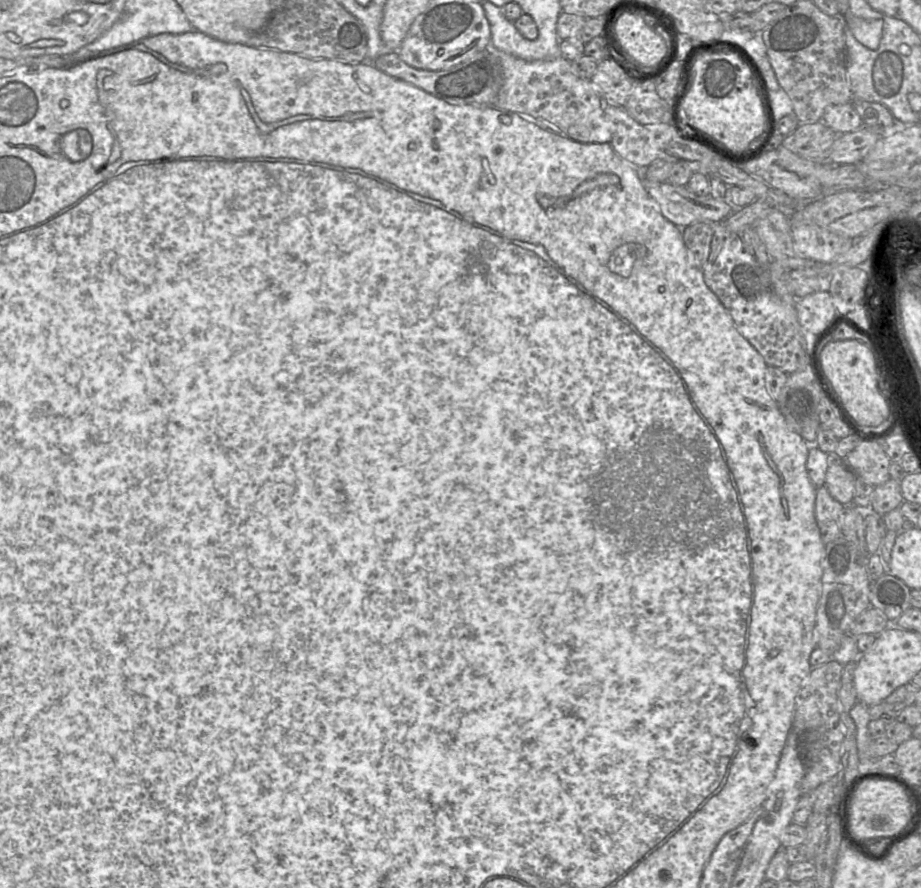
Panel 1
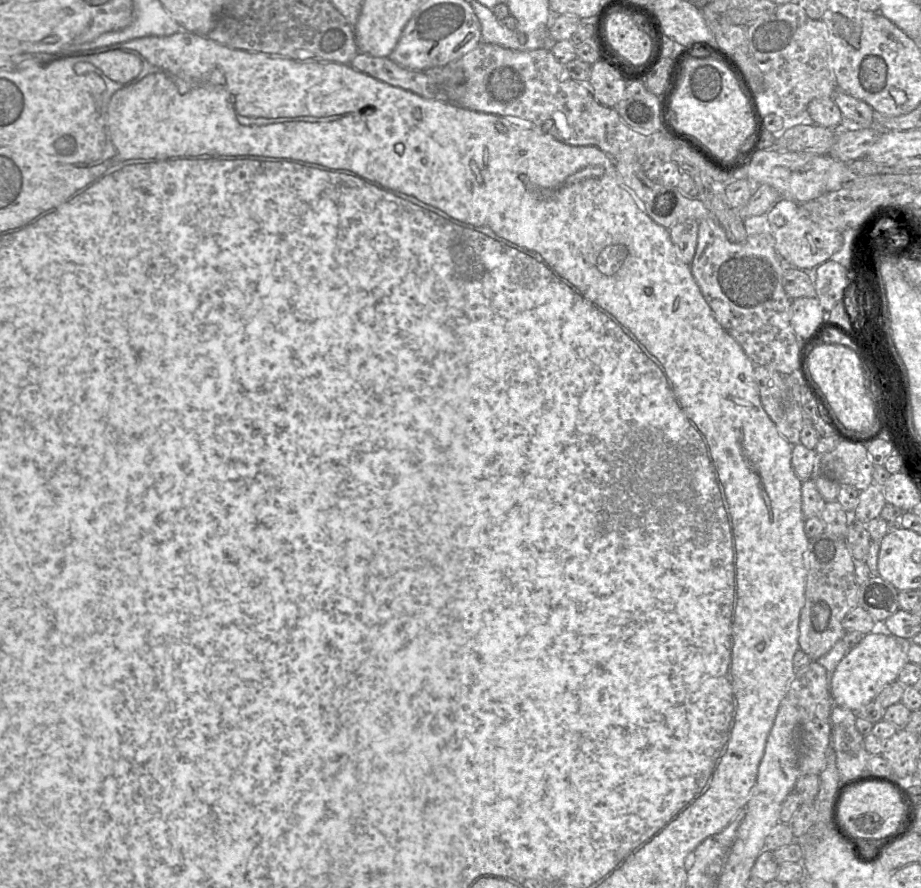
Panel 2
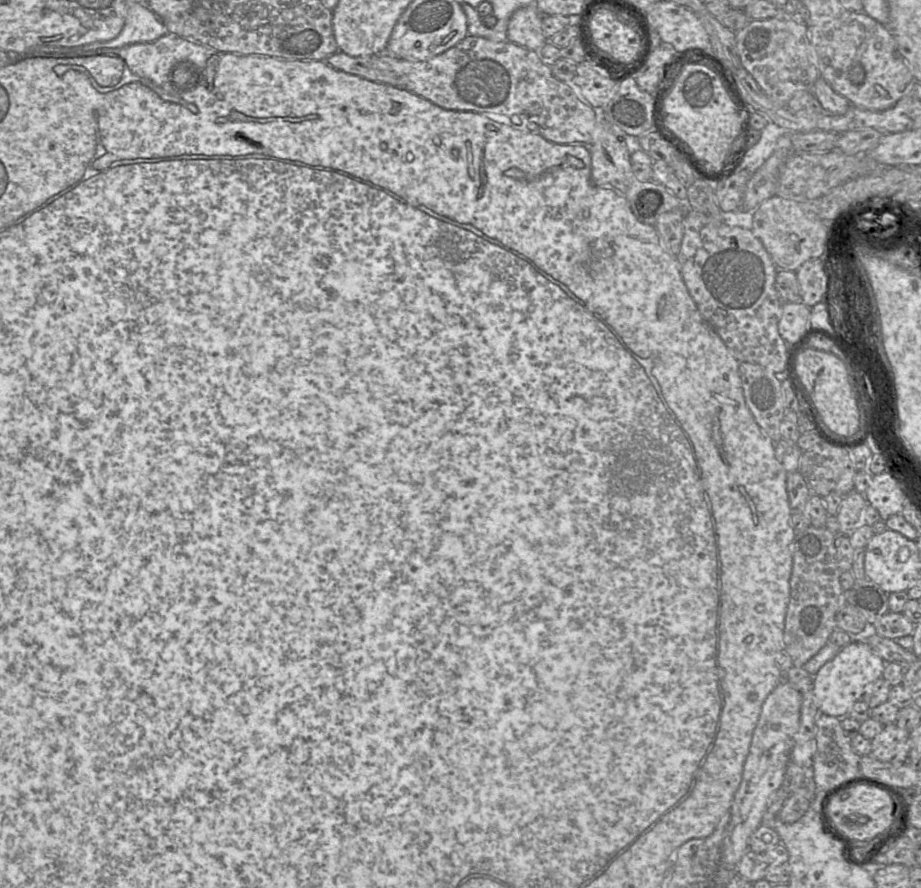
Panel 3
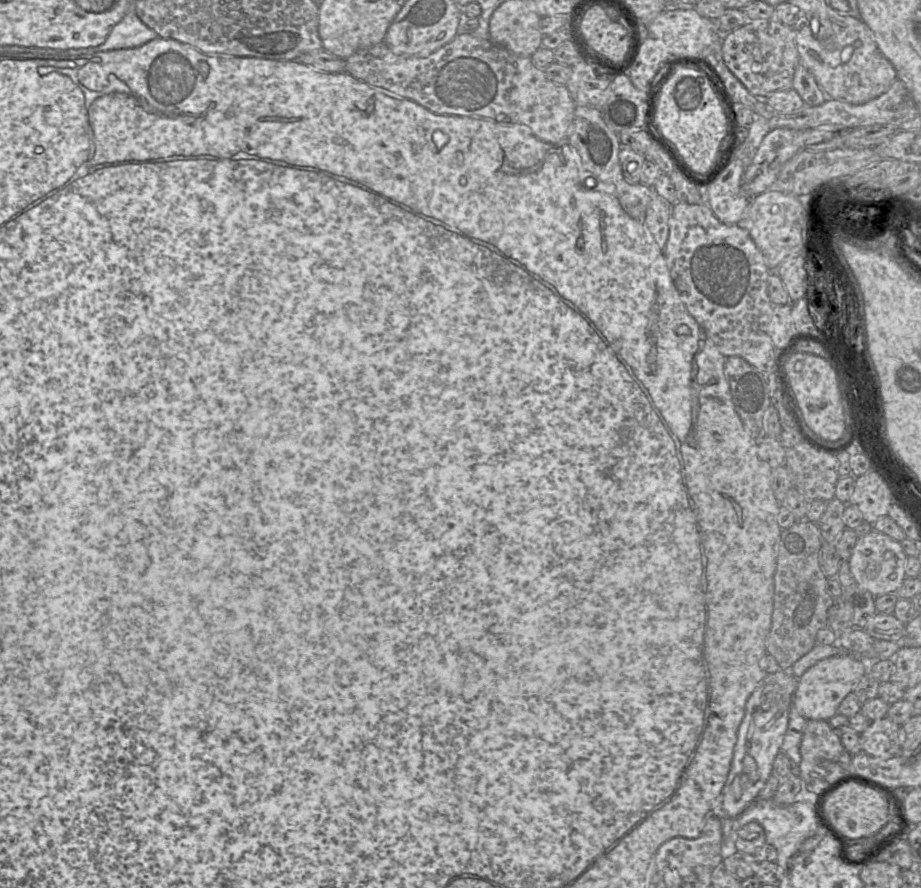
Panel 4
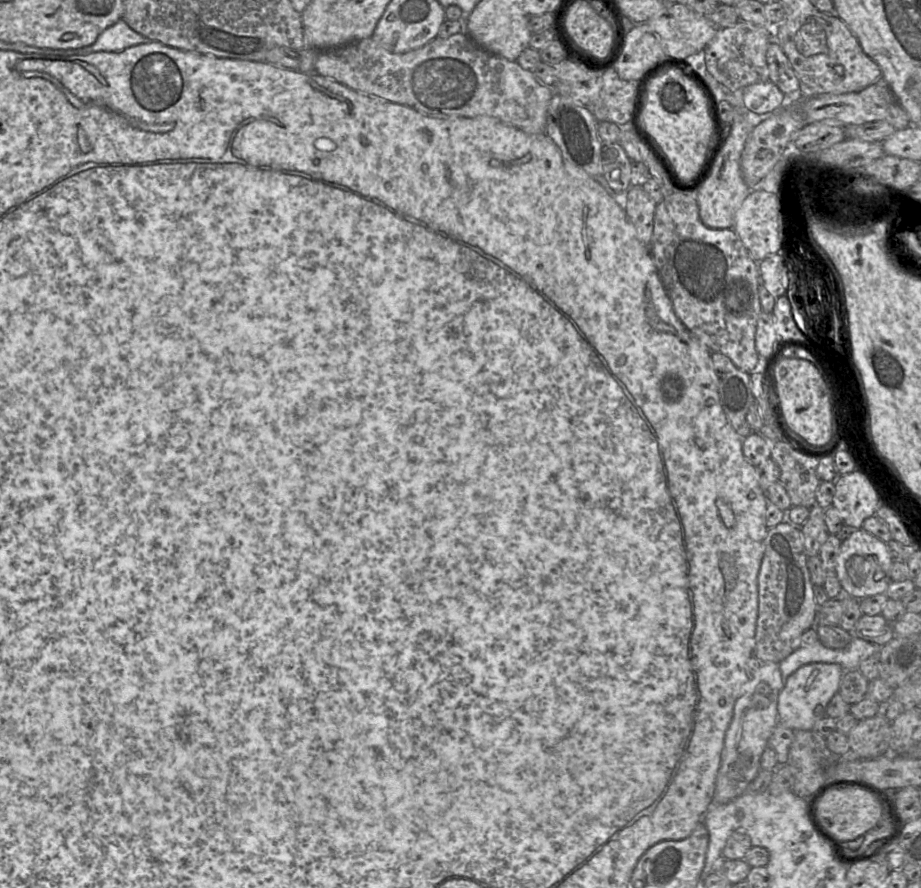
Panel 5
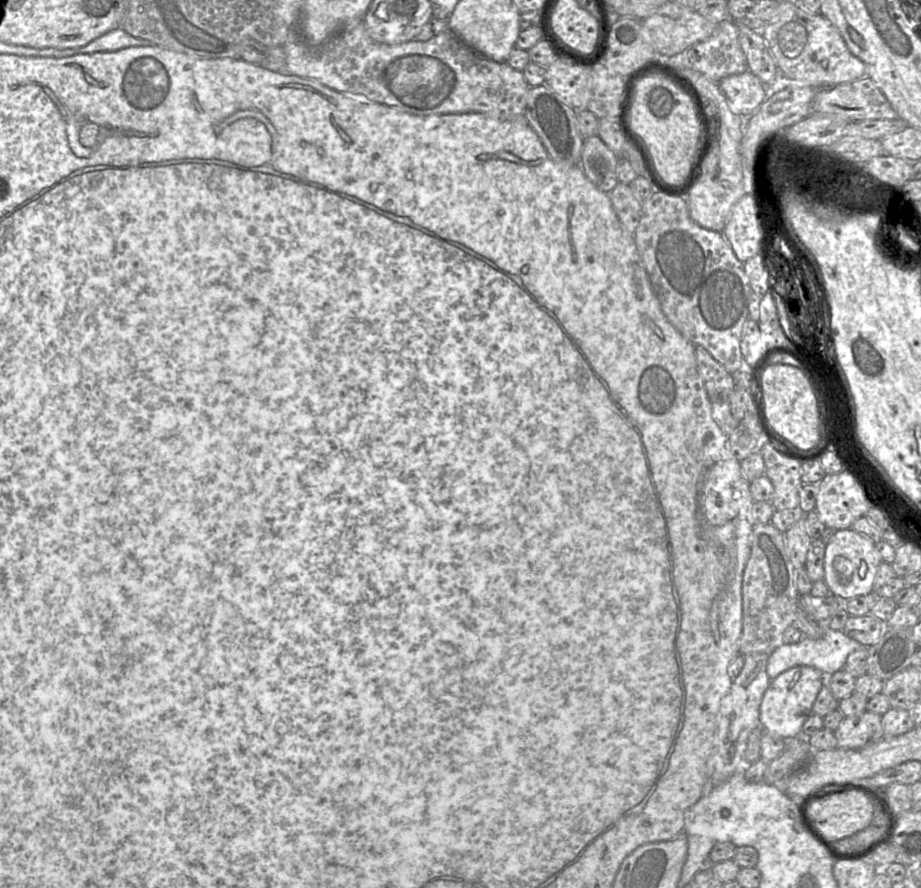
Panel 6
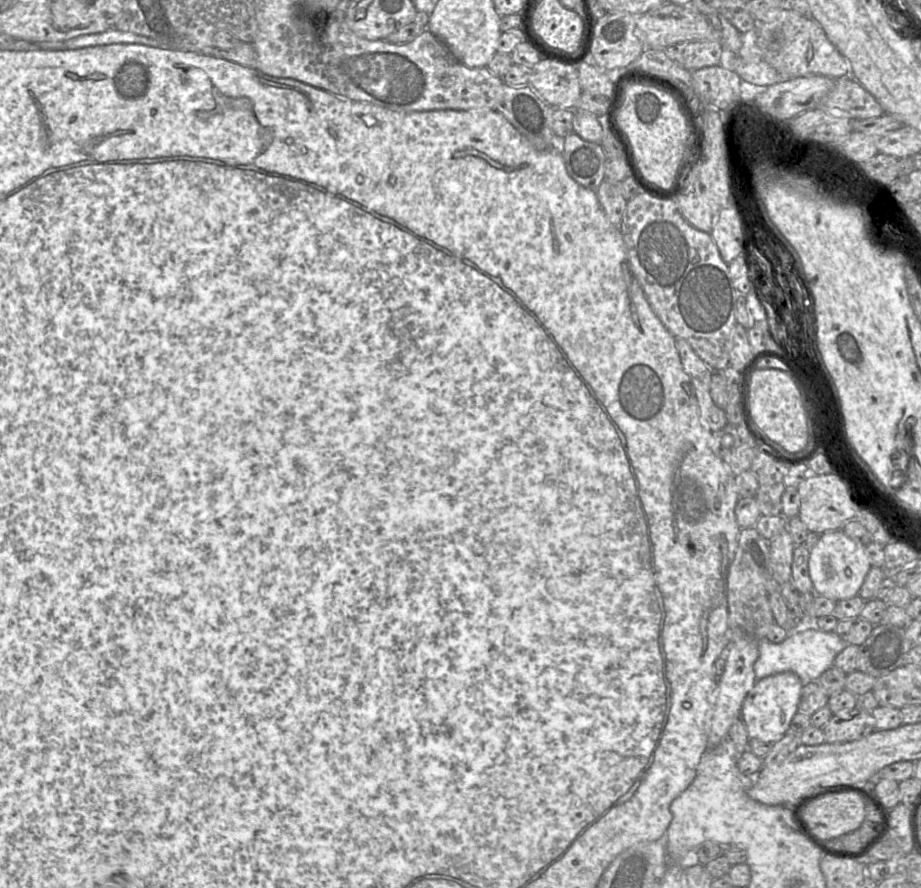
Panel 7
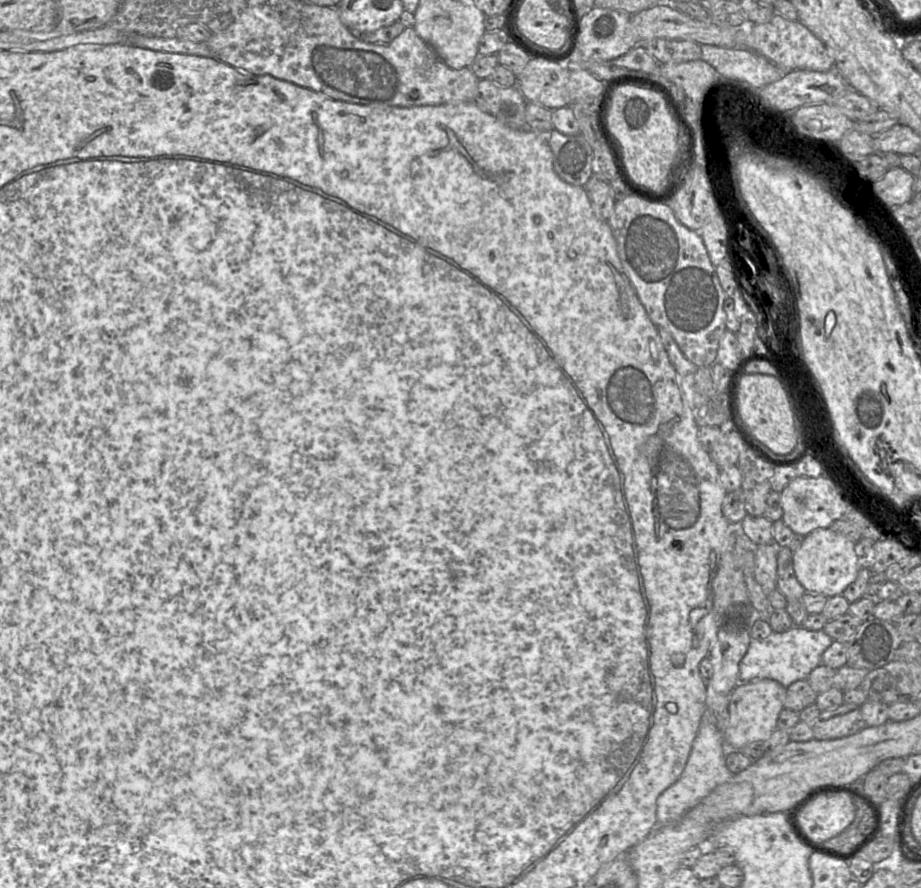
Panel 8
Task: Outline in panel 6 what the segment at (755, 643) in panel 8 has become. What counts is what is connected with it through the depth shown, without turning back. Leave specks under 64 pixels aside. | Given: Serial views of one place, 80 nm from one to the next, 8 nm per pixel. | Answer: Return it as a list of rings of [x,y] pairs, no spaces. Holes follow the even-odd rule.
[[[827,630],[821,637],[806,637],[799,642],[787,643],[775,649],[768,655],[766,671],[773,679],[793,667],[810,666],[819,670],[824,676],[831,675],[843,669],[850,653],[863,647],[865,646],[847,636],[843,631]]]

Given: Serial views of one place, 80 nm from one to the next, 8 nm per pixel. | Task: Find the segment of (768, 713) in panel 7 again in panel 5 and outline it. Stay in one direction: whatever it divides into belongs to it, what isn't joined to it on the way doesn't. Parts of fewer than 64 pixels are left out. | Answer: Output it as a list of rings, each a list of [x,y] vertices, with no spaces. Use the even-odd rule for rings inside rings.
[[[810,663],[801,666],[787,678],[778,696],[778,724],[793,731],[811,730],[825,716],[826,706],[838,693],[841,679],[846,670],[835,663]]]

